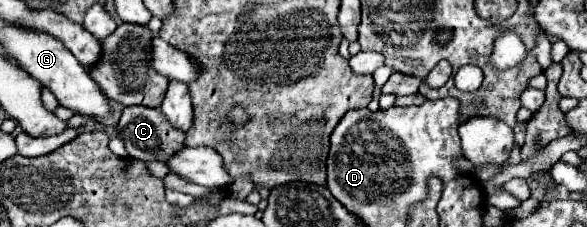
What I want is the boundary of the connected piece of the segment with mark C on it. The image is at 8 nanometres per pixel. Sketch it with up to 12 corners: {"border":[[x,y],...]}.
{"border":[[125,108],[127,154],[167,162],[185,146],[159,108]]}

